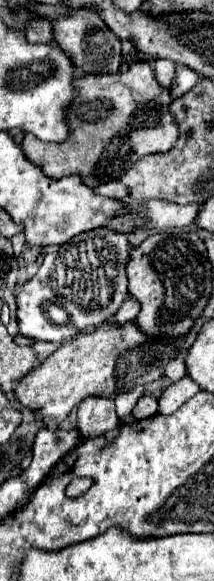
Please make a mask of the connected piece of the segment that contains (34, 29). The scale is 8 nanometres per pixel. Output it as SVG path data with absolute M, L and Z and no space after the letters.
M34 16L30 18L30 24L26 28L26 40L32 44L36 42L54 42L54 32L52 32L52 26L48 20L42 20L40 16Z

